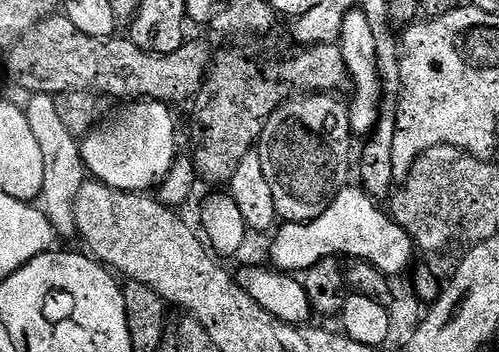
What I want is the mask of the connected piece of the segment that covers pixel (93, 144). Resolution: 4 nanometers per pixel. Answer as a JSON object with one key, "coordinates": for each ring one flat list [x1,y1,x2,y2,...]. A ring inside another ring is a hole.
{"coordinates":[[155,100,130,101,119,108,108,117,106,115,100,119,94,130,82,139,80,148,83,162,88,173,99,183,121,189,122,192,145,192,151,189,149,187,156,187,163,182,177,159,177,134,172,109]]}

